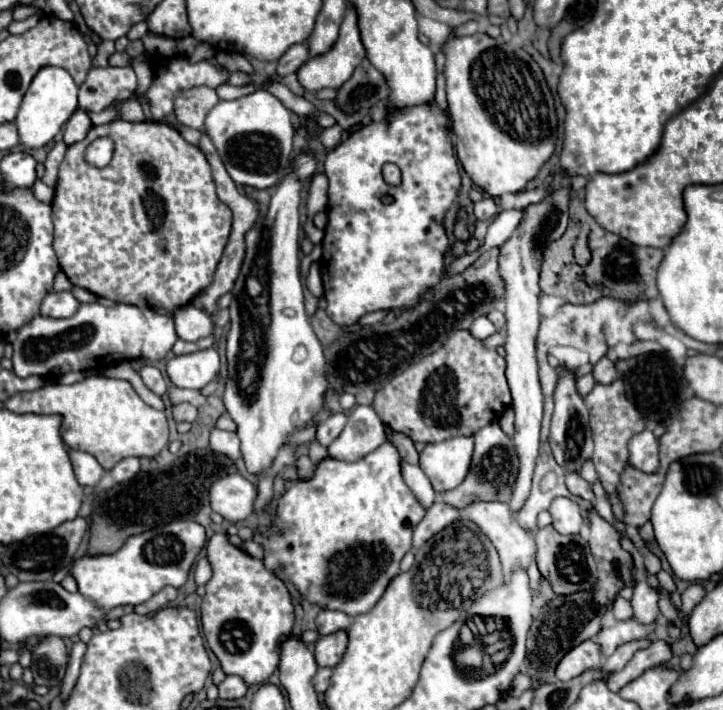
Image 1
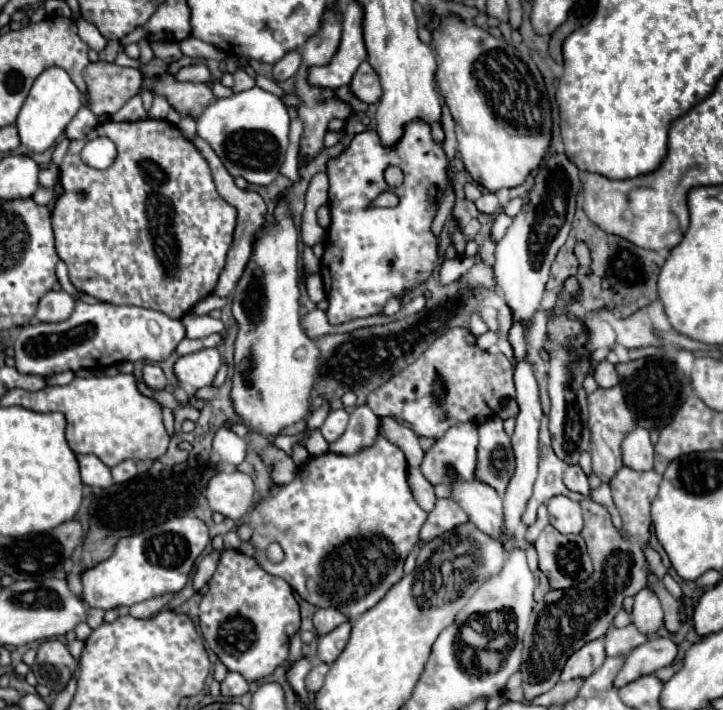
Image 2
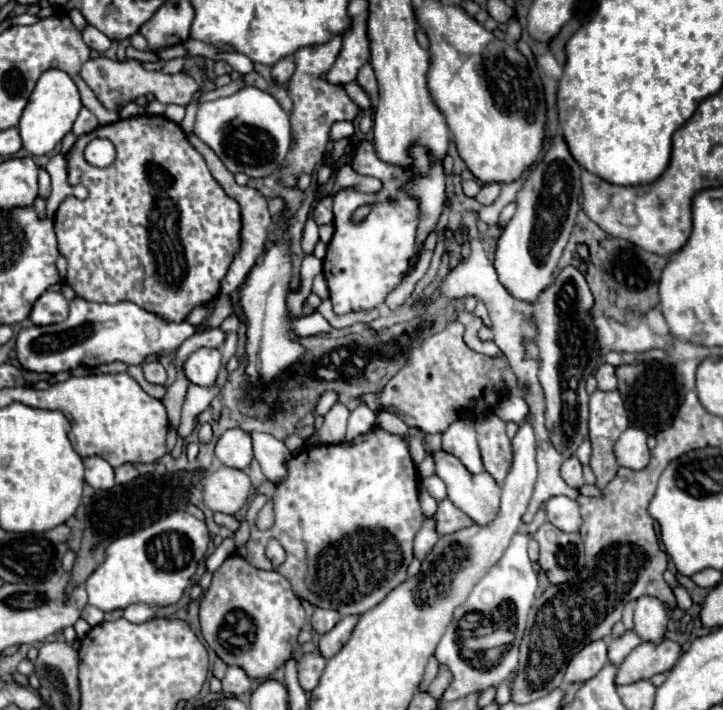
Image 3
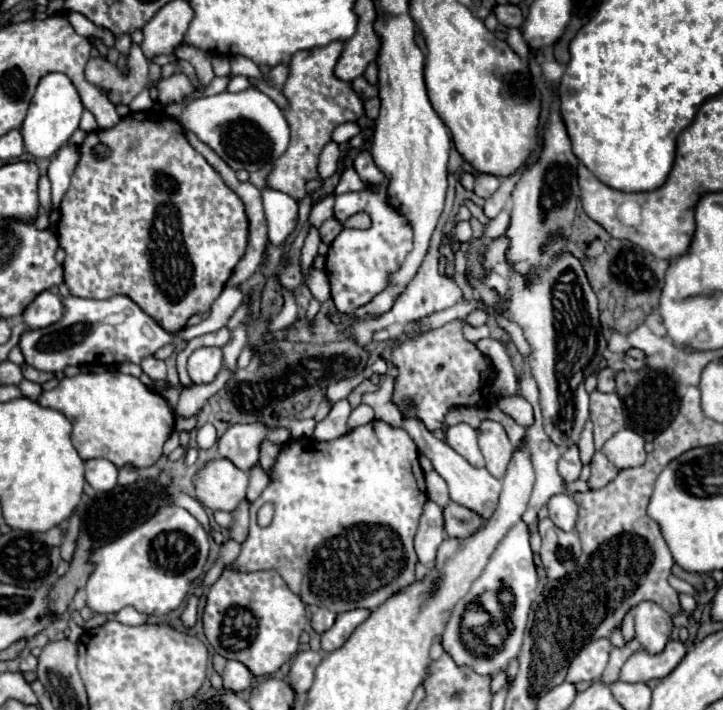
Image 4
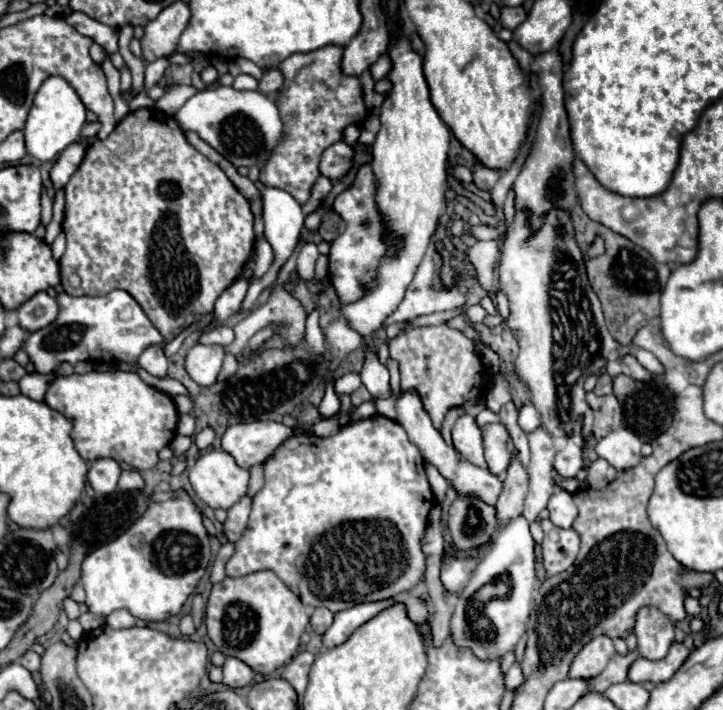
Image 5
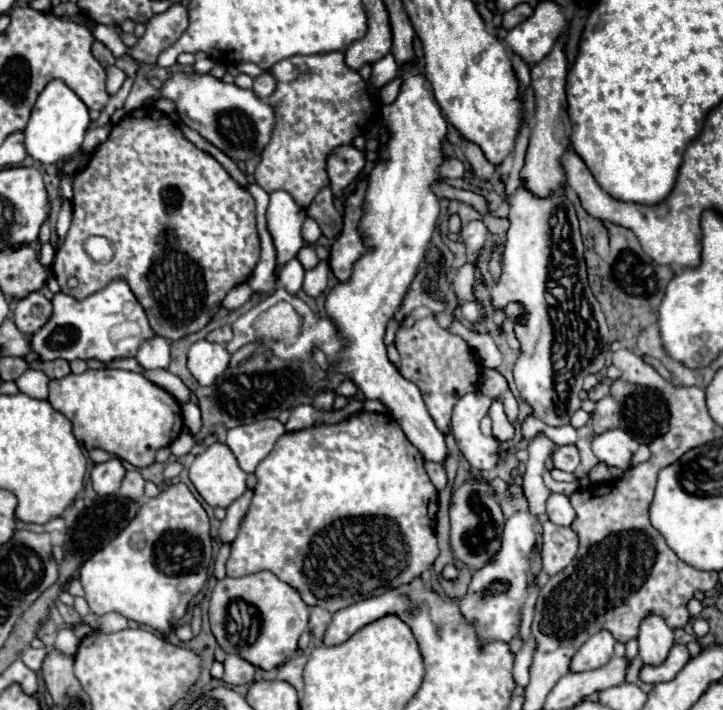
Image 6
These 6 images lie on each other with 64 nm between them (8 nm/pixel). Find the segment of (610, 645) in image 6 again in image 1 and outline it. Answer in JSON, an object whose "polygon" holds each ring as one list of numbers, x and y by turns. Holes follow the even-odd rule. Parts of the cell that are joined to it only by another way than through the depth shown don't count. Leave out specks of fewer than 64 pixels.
{"polygon":[[586,640,580,646,572,648,560,660,560,664,556,668,556,678,558,680,572,680,586,670,602,668,602,662,604,662,604,656,600,652,600,644,596,644,596,640]]}

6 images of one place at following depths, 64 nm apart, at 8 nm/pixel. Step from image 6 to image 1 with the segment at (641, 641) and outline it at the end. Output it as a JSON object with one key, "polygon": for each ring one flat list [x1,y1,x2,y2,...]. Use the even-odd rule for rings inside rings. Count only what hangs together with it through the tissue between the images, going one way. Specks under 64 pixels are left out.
{"polygon":[[638,580,634,588,632,610,634,610,634,618,640,620,640,624,652,624,660,616,658,594,646,584,646,580]]}

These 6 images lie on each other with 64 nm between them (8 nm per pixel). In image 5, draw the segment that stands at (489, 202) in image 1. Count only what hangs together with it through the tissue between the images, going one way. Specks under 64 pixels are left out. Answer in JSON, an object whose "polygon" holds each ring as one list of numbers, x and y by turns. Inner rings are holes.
{"polygon":[[474,160,472,176,474,176,474,184,476,184,478,188,482,188,482,190,490,190,490,188,494,188,494,184,498,182,498,170,486,168,486,166,480,164,478,160]]}

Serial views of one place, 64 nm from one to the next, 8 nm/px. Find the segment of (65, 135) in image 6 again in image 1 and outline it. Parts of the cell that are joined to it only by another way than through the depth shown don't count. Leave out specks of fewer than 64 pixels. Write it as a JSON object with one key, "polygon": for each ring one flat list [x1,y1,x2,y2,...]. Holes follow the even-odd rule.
{"polygon":[[56,66,42,68,34,76,16,116,20,144,24,144,26,148,46,146,48,142,56,138,56,134,62,130,68,118,76,112,76,108,78,108,78,86,74,84,72,76,64,68,56,68]]}

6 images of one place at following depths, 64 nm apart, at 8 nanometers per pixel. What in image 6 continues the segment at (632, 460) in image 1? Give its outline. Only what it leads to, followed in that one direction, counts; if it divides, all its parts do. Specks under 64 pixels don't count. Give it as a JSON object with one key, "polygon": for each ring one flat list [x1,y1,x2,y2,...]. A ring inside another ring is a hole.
{"polygon":[[620,428,602,432,592,440,592,452,596,454,596,458,616,468,628,468,630,458,636,450,638,450,638,442]]}

